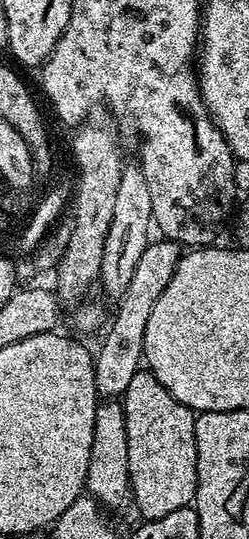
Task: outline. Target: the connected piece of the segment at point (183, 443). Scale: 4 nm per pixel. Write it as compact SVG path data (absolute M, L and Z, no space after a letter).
M140 368L136 376L132 376L126 393L120 399L126 417L128 432L128 472L130 473L130 494L138 505L143 519L168 516L168 512L176 512L180 508L191 505L194 493L198 490L198 453L196 452L196 432L194 431L195 411L189 410L156 376L149 370Z

